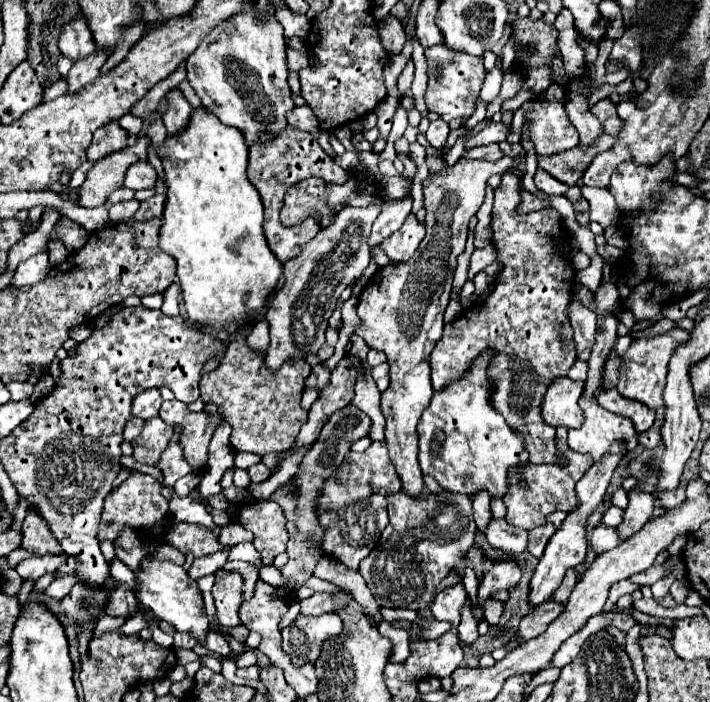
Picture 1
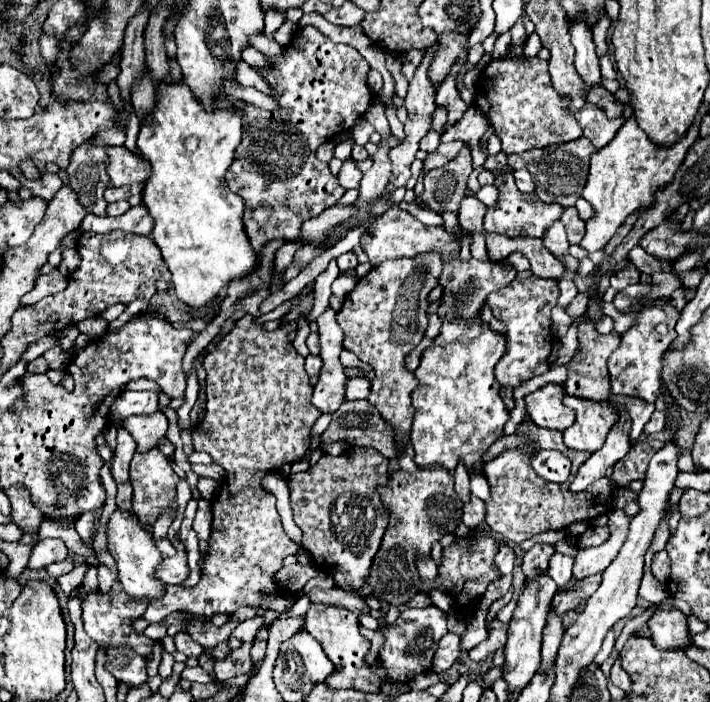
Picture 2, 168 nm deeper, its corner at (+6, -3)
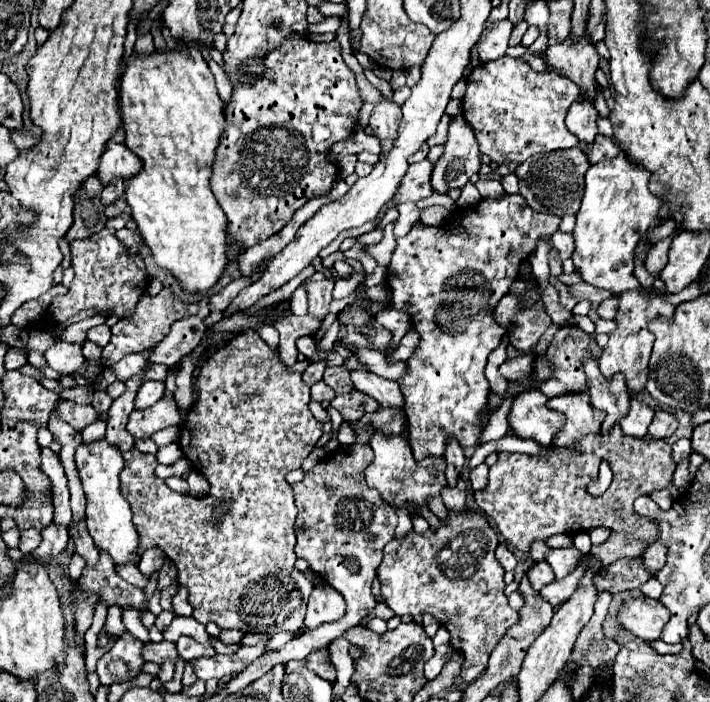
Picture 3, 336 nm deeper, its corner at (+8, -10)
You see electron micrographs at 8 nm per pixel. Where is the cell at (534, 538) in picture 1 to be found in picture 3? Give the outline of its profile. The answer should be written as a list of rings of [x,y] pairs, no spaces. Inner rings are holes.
[[[546,561],[534,563],[534,565],[528,569],[526,575],[528,575],[528,581],[532,583],[532,589],[534,589],[534,591],[540,591],[544,585],[548,585],[548,583],[554,581],[552,567],[550,567]]]

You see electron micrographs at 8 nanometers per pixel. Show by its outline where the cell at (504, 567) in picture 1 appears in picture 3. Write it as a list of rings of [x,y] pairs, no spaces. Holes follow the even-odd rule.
[[[504,543],[498,545],[498,549],[496,549],[496,559],[500,561],[500,565],[502,565],[506,571],[514,571],[514,567],[516,567],[514,553],[512,553]]]

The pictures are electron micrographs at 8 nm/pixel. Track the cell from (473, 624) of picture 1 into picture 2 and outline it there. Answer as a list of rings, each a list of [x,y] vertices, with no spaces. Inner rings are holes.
[[[448,632],[440,640],[440,646],[438,646],[438,652],[432,658],[432,668],[430,670],[436,672],[436,674],[442,674],[458,662],[458,656],[460,656],[460,636]]]

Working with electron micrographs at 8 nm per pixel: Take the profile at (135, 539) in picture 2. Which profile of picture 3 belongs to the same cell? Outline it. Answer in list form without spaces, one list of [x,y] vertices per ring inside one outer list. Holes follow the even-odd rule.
[[[100,439],[90,445],[78,445],[76,465],[78,465],[78,473],[80,473],[84,493],[88,499],[86,525],[88,525],[88,533],[92,535],[96,547],[100,551],[106,551],[114,559],[116,567],[124,563],[138,563],[140,553],[136,551],[140,547],[140,537],[136,535],[136,527],[132,523],[130,505],[122,497],[122,491],[120,491],[120,471],[124,469],[122,455],[118,453],[116,447]]]

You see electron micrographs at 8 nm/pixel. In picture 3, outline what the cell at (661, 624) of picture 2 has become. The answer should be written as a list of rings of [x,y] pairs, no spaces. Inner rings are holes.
[[[630,599],[622,605],[618,621],[638,639],[652,643],[660,639],[660,631],[668,623],[668,609],[656,599]]]

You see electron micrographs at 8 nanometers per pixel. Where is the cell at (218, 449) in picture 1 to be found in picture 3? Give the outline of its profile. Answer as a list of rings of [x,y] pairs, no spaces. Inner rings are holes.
[[[192,471],[186,481],[188,481],[188,485],[190,485],[190,495],[192,495],[192,497],[204,497],[204,495],[210,491],[208,481],[206,481],[198,471]]]

